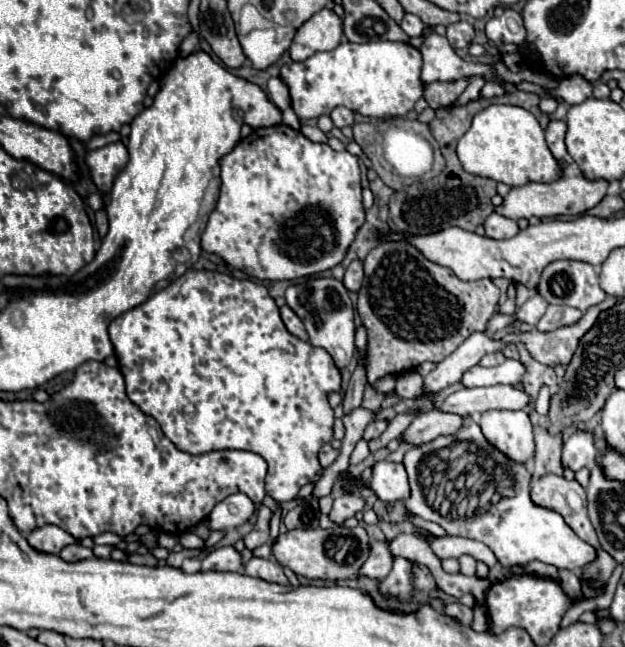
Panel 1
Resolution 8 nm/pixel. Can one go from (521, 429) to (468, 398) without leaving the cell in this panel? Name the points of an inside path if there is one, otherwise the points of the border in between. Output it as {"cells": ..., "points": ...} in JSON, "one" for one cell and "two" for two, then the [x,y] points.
{"cells":"two","points":[[478,418],[483,413],[485,413],[485,411],[490,411],[493,409],[525,410]]}

